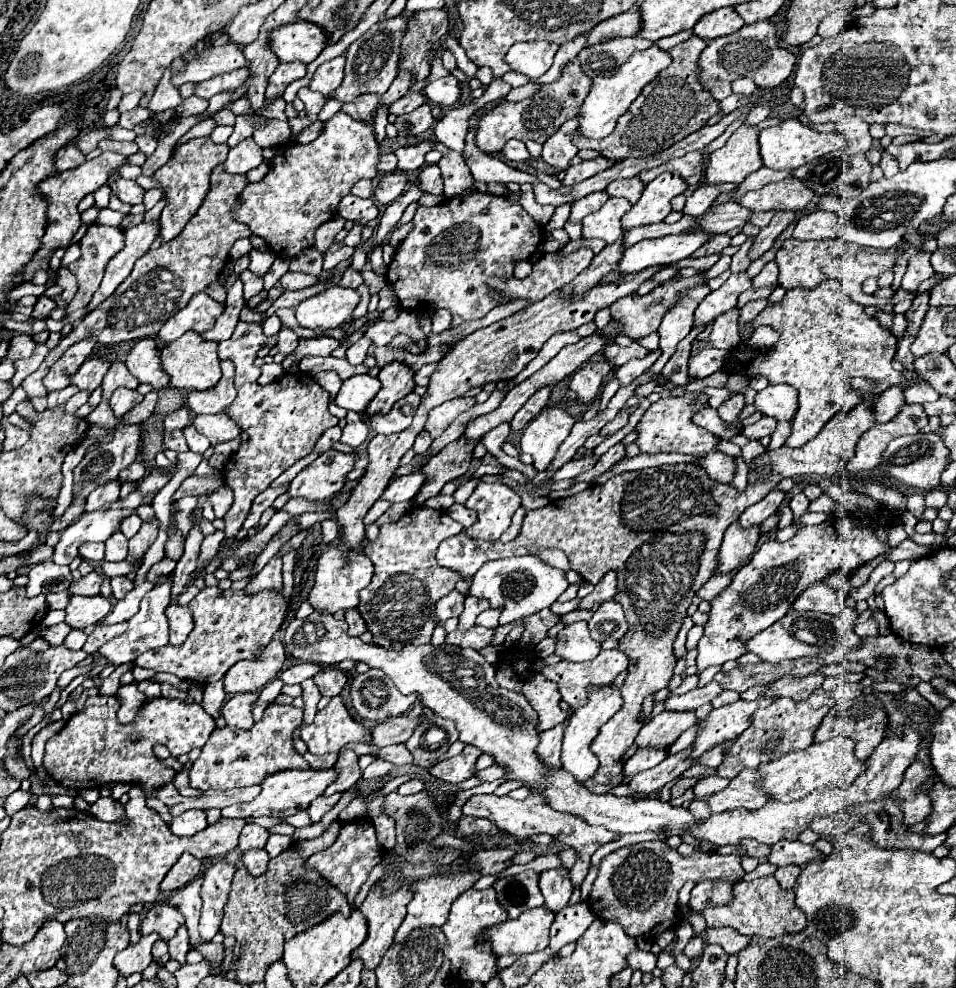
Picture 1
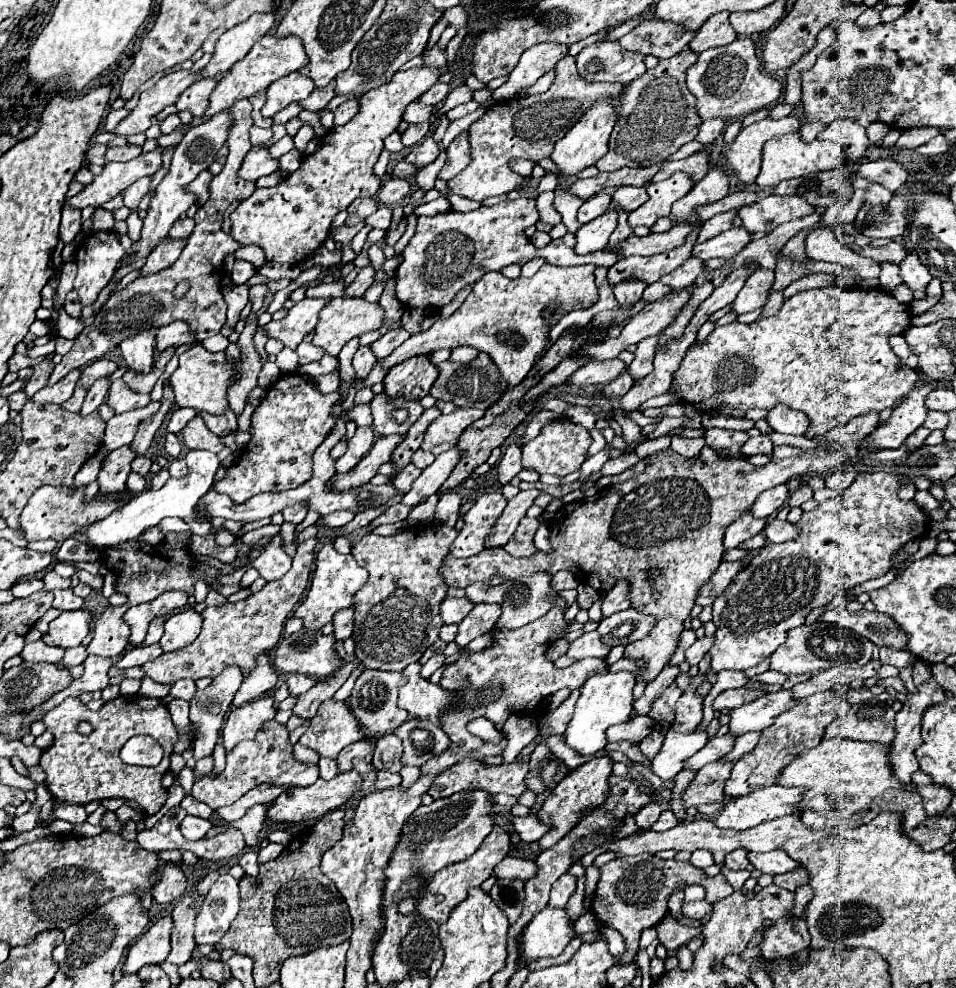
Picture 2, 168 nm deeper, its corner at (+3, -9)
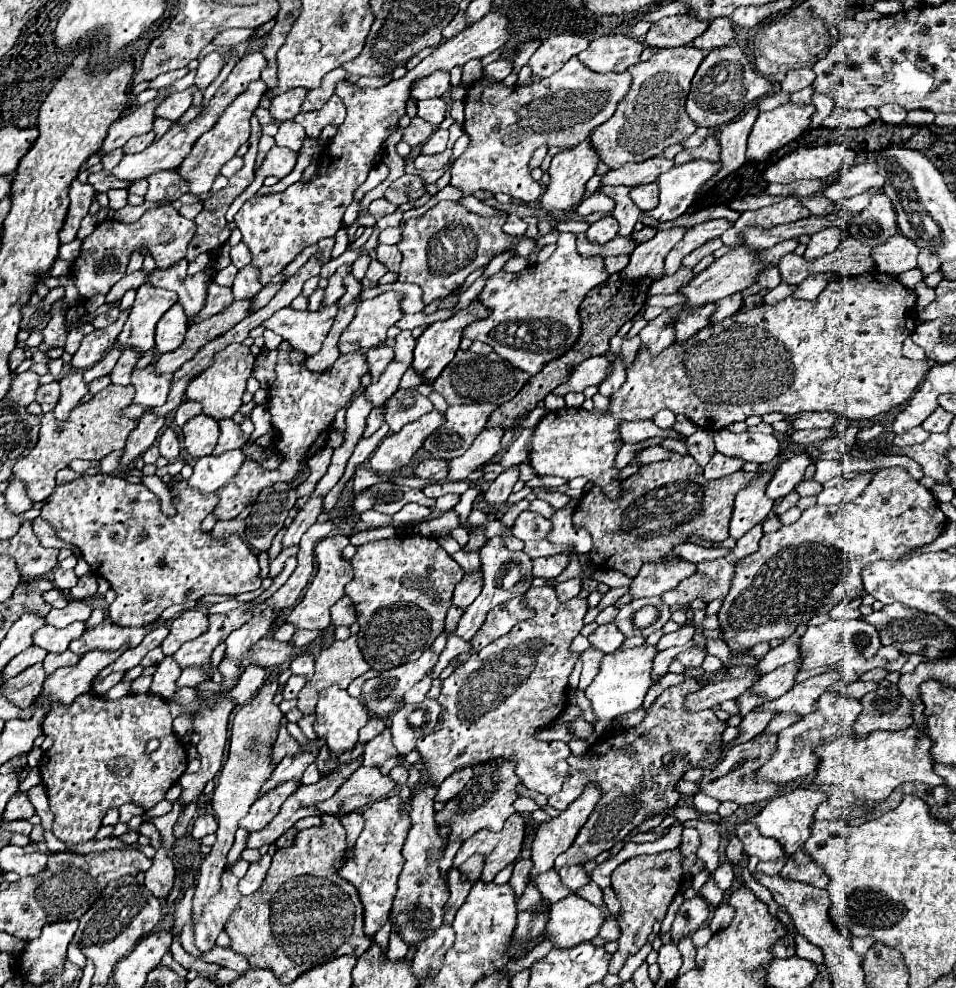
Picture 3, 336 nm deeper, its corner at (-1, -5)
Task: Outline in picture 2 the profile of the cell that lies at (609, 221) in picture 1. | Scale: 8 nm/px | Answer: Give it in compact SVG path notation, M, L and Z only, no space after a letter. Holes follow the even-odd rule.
M609 209L607 213L603 213L601 217L589 221L589 223L581 225L581 229L575 235L575 239L577 239L575 253L587 255L587 253L605 249L609 235L613 233L615 227L617 227L617 213L613 209Z

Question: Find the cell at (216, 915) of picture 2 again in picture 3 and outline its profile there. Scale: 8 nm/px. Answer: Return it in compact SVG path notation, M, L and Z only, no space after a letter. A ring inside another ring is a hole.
M229 869L223 871L221 889L203 907L203 917L199 919L199 925L195 927L195 945L199 951L207 953L215 947L215 939L225 929L225 923L235 911L235 905L239 905L241 897L243 895L237 889L237 877Z

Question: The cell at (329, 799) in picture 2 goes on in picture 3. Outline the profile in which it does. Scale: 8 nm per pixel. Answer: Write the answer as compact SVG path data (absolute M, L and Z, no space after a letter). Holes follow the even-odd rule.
M359 767L333 797L315 803L315 809L331 815L345 815L357 809L365 809L367 805L383 799L387 793L395 789L395 783L381 775L377 767Z

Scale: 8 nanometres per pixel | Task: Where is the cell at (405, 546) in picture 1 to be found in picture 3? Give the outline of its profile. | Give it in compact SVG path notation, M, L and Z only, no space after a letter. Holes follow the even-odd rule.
M417 533L365 543L357 547L351 563L355 567L355 577L345 587L345 593L355 603L357 623L361 627L357 641L365 661L371 665L371 669L385 671L419 659L419 653L423 653L423 649L429 649L437 635L443 633L445 613L451 607L455 585L463 579L463 569L445 553L435 537L423 537Z

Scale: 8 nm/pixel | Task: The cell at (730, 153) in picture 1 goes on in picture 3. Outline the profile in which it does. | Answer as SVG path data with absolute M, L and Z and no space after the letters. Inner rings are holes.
M791 103L767 113L759 113L747 139L747 161L767 161L777 149L797 139L809 127L809 117L813 113L813 105Z

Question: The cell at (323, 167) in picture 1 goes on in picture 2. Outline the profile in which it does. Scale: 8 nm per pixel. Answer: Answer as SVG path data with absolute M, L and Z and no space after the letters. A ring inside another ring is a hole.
M421 65L421 67L409 69L409 71L397 71L387 85L365 93L361 97L359 113L347 125L333 127L327 133L327 139L323 141L323 145L313 155L307 155L303 159L299 171L291 173L277 187L257 189L249 199L241 201L241 205L231 213L231 237L241 245L261 247L265 251L265 259L271 263L299 263L307 255L311 255L315 249L319 249L329 235L329 225L331 225L333 217L339 211L347 209L355 199L373 197L379 191L381 179L373 175L373 165L377 163L379 153L383 151L383 139L399 127L399 123L403 121L405 107L411 101L419 99L423 95L423 91L427 91L431 85L435 85L449 67L451 65L447 65L445 69L437 69L431 65Z

